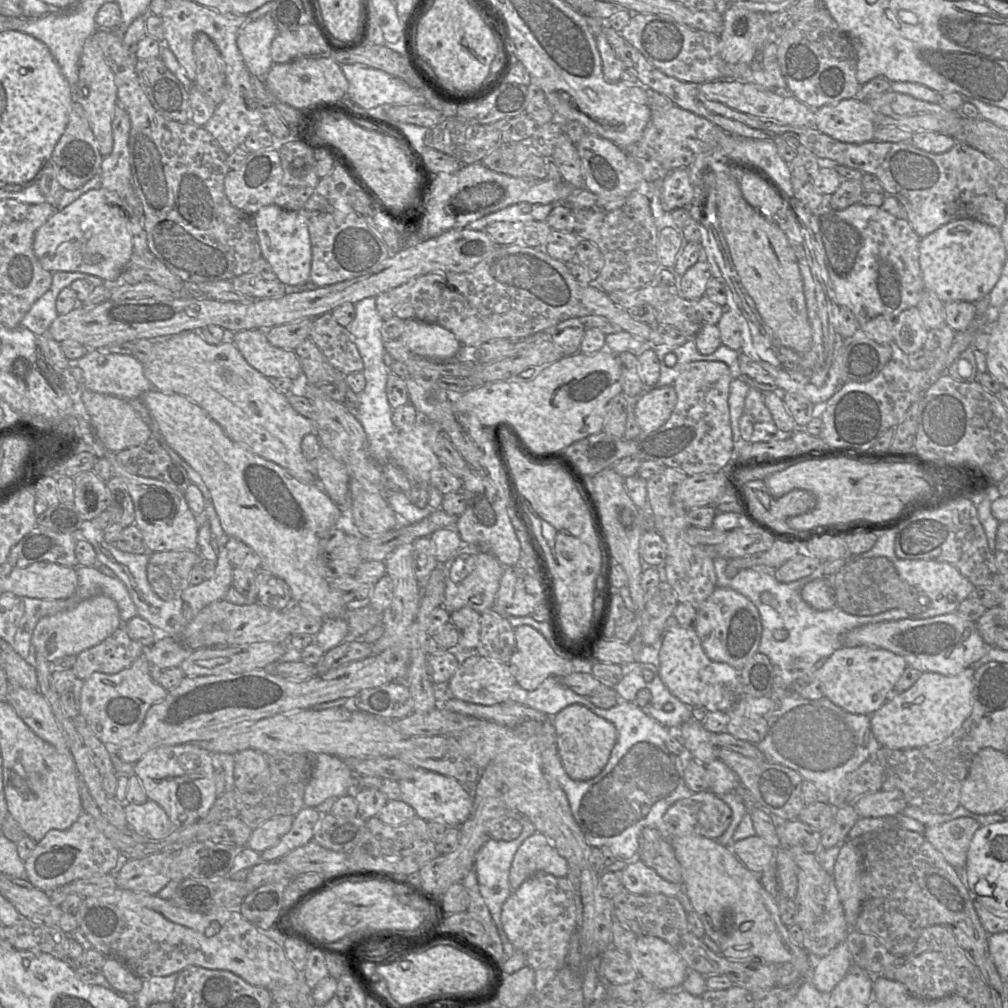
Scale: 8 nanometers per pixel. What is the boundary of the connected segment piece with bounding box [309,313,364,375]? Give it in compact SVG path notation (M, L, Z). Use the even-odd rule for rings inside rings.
M331 313L312 319L309 339L341 373L347 375L351 372L363 371L364 363L353 335L346 327L339 324Z

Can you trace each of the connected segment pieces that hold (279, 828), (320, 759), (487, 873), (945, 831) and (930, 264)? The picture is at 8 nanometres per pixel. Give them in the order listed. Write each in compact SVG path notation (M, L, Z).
M276 816L254 829L246 847L258 853L275 846L289 832L294 816Z
M317 754L304 792L304 806L315 808L329 798L352 792L356 777L346 760L330 754Z
M521 817L521 823L523 829L518 838L512 841L502 841L502 840L495 840L489 837L485 841L483 846L480 848L480 850L477 852L474 860L474 870L477 876L480 893L497 927L497 931L503 945L503 950L507 958L513 956L513 954L516 951L516 949L506 936L501 923L502 907L513 892L509 883L510 868L514 855L518 850L519 846L525 839L527 839L529 836L531 836L537 831L535 826L527 818Z
M958 817L941 824L926 826L923 836L955 869L965 868L967 851L981 825L973 818Z
M973 219L951 221L921 238L919 243L919 263L925 290L934 293L942 302L975 303L987 296L1001 276L1006 256L999 229Z

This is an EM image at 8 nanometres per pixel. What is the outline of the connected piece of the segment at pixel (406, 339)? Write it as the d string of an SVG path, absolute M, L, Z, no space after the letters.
M415 319L405 320L400 340L418 356L436 361L452 360L462 346L450 330Z

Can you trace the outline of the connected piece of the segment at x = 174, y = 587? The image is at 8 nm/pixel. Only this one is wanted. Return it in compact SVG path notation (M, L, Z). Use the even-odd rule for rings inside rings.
M189 550L148 553L147 578L162 600L177 599L190 586L193 567L202 561L199 552Z

